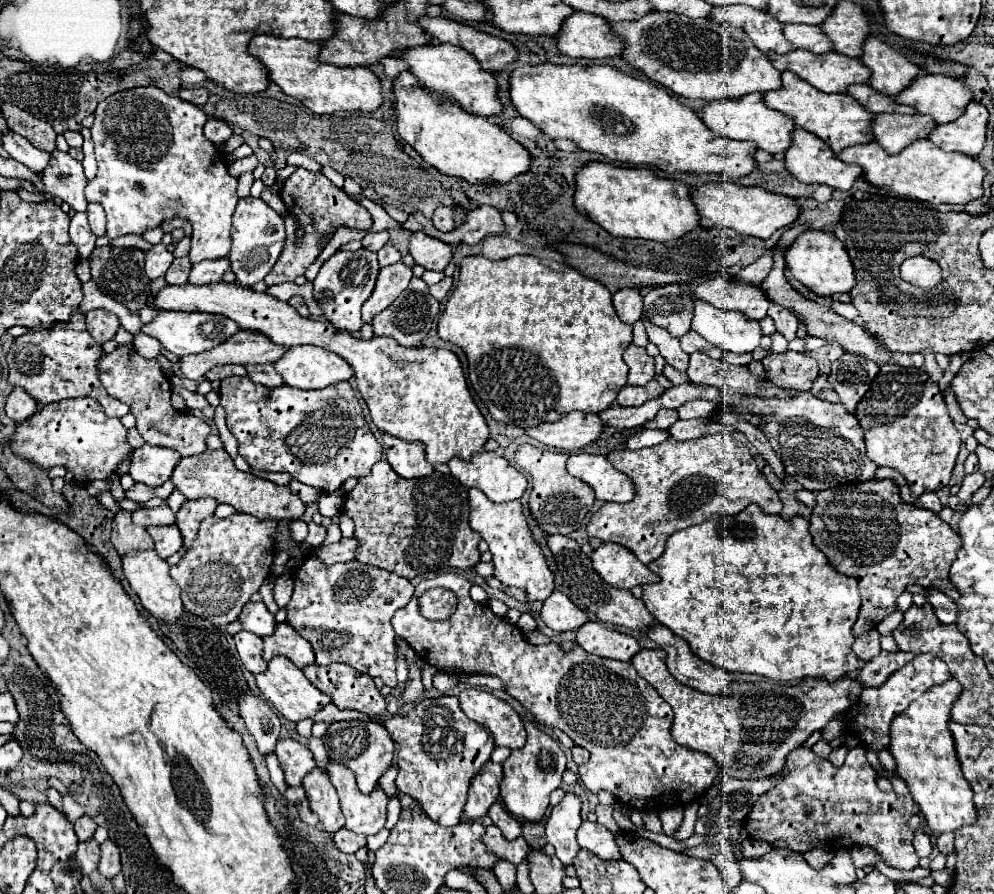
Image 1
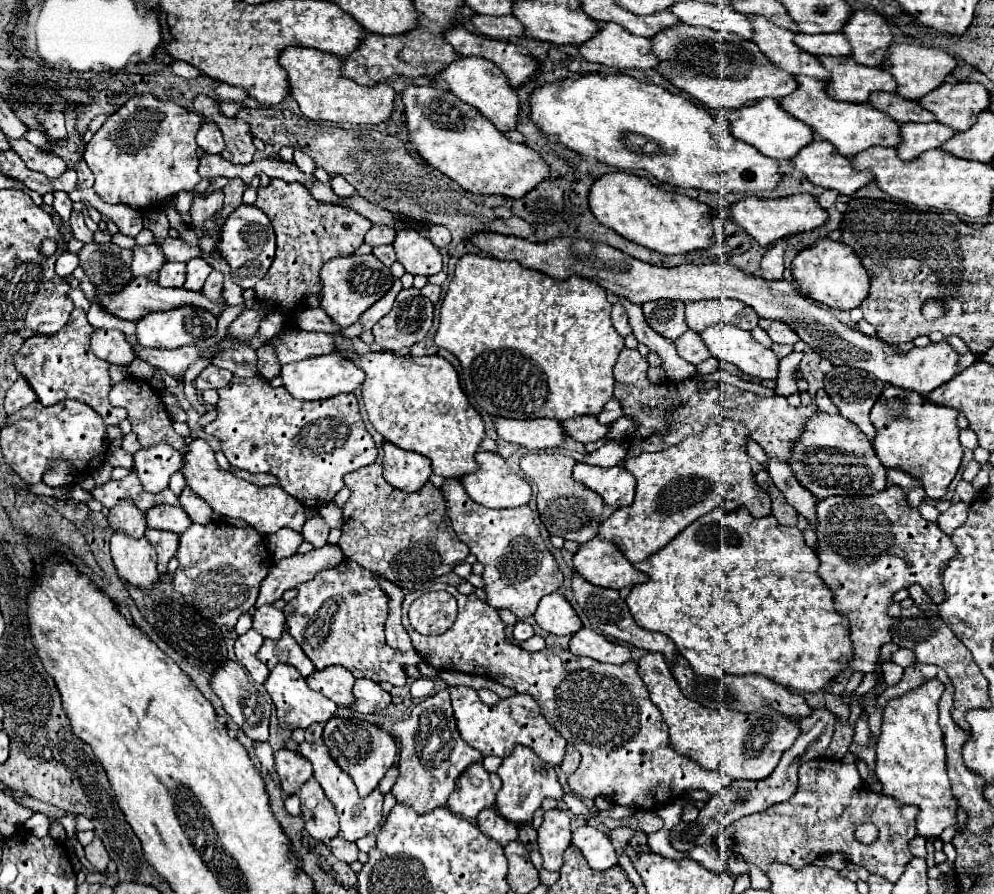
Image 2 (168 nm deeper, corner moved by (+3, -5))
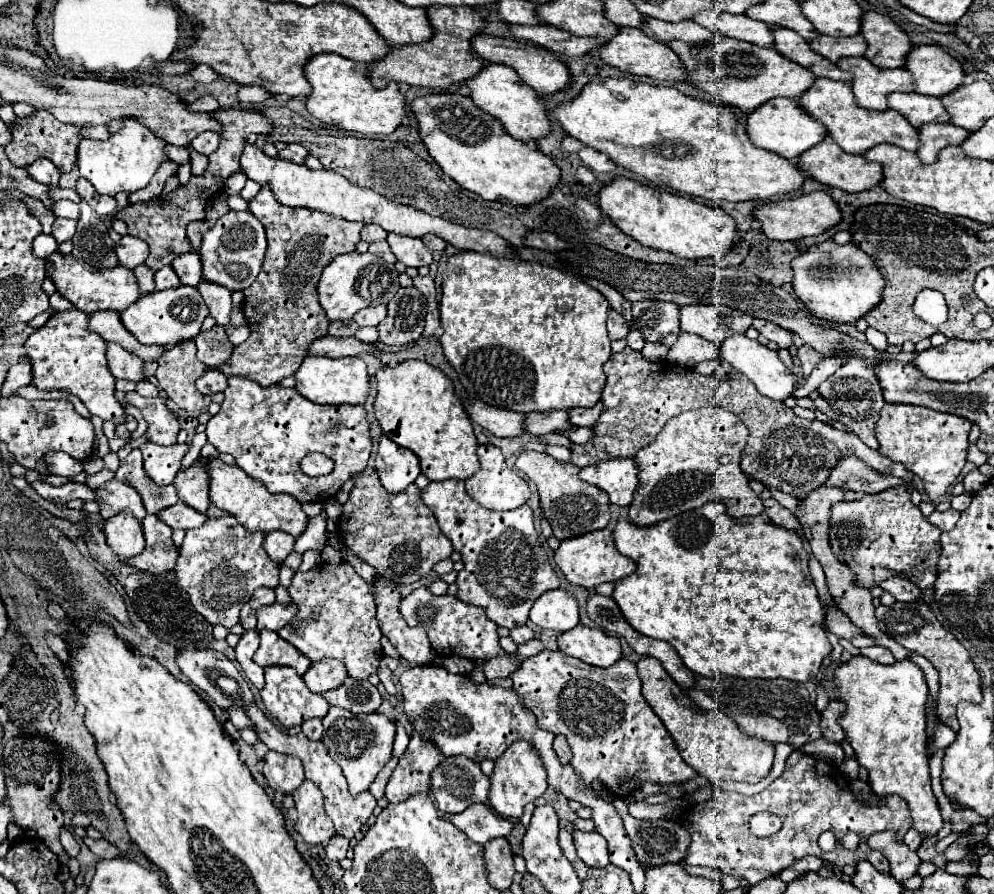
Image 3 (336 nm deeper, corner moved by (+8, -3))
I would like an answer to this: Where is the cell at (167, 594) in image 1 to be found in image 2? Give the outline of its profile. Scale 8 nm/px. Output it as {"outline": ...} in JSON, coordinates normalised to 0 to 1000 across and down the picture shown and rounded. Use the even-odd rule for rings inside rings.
{"outline":[[[119,595],[111,604],[111,615],[119,644],[131,655],[151,660],[161,651],[161,640],[157,638],[157,615],[147,602],[135,604]]]}

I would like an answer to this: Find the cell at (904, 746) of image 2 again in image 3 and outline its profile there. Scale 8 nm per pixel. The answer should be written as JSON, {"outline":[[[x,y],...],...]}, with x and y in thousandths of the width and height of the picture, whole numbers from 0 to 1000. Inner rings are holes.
{"outline":[[[860,734],[852,743],[846,743],[838,749],[836,761],[840,763],[838,781],[850,787],[850,796],[844,803],[844,810],[850,819],[850,828],[860,839],[862,852],[874,864],[874,877],[882,890],[906,890],[919,913],[919,926],[925,933],[941,935],[949,926],[947,906],[943,893],[937,884],[935,855],[933,855],[933,819],[931,819],[931,785],[933,785],[933,763],[929,749],[916,738],[902,738],[898,743],[882,743],[870,734]]]}

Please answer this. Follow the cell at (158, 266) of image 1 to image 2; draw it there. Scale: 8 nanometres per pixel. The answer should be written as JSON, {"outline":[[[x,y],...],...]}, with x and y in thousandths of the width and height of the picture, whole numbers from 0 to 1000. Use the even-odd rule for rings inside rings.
{"outline":[[[157,273],[135,275],[135,291],[133,291],[135,309],[149,309],[151,304],[159,304],[165,295],[167,289]]]}

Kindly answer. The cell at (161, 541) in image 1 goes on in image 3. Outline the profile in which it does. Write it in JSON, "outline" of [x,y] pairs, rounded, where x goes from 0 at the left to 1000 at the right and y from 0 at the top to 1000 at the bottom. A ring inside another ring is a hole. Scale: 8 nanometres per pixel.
{"outline":[[[148,575],[144,582],[146,593],[146,617],[142,622],[134,622],[134,626],[126,626],[126,631],[132,631],[138,638],[146,638],[152,642],[164,642],[172,640],[176,635],[180,613],[172,604],[172,591],[162,584],[156,575]]]}

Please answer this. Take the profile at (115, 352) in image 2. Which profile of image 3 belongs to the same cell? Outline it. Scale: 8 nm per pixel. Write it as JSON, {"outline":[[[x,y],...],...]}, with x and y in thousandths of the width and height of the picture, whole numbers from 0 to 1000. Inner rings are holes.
{"outline":[[[114,383],[108,385],[108,405],[110,405],[110,414],[116,423],[124,423],[124,425],[132,425],[132,427],[146,425],[144,405],[140,403],[140,398],[134,398],[130,391],[126,391]]]}

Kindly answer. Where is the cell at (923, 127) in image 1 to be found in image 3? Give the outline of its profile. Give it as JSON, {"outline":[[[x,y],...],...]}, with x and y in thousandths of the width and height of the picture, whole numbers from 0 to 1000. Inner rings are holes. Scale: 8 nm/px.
{"outline":[[[931,139],[925,143],[927,163],[923,168],[923,174],[931,179],[931,183],[943,181],[945,168],[951,163],[965,163],[969,157],[975,154],[975,148],[969,143],[963,143],[959,139]]]}

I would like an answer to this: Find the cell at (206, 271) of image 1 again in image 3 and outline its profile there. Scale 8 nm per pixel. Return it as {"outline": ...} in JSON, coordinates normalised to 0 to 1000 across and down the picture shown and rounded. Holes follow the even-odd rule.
{"outline":[[[188,282],[188,284],[180,284],[172,300],[178,304],[178,309],[182,311],[182,318],[186,320],[198,320],[202,315],[202,291],[198,282]]]}

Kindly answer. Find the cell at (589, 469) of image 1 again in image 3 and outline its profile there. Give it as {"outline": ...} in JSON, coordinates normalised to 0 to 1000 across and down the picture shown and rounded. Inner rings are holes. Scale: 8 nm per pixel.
{"outline":[[[617,512],[611,517],[601,517],[597,521],[585,523],[582,532],[585,537],[609,548],[613,559],[621,566],[633,566],[643,541],[643,523],[639,512]]]}

